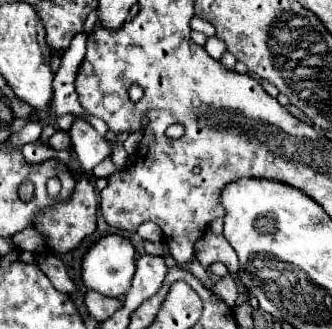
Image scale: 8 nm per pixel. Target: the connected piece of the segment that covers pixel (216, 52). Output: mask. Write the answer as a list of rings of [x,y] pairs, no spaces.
[[[209,38],[207,40],[207,44],[205,44],[205,50],[209,52],[209,56],[211,58],[215,58],[215,60],[221,60],[221,56],[227,52],[227,46],[225,46],[225,42],[223,40],[219,40],[219,38]]]

